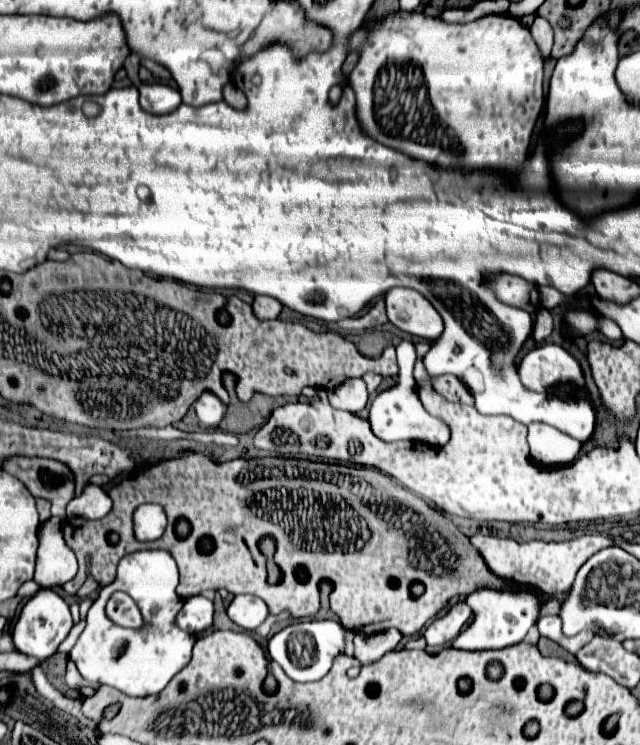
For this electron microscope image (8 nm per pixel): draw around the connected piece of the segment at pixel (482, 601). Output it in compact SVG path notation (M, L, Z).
M479 589L471 593L465 603L473 611L473 621L463 629L463 635L457 635L453 641L453 647L457 649L467 649L467 651L477 651L477 649L501 649L507 645L519 643L529 627L535 625L541 609L541 601L529 593L529 591L513 591L513 593L503 593L495 589Z

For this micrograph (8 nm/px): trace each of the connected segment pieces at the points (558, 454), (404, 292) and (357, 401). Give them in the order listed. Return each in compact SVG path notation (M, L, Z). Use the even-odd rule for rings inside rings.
M529 423L531 457L543 465L569 465L579 453L579 441L547 423Z
M395 287L385 295L385 307L389 321L405 333L433 341L443 333L441 315L419 293L405 287Z
M347 379L339 387L327 391L327 397L335 409L359 413L361 409L365 409L369 393L367 393L367 387L361 379Z

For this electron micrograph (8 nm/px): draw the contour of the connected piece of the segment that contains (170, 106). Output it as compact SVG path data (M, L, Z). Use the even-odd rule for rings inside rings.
M135 83L135 87L139 89L139 103L147 113L165 115L165 113L175 111L181 105L179 91L169 85Z

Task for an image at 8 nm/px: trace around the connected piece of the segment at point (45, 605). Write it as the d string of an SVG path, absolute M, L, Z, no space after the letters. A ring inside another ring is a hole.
M41 589L21 609L21 615L13 627L13 643L15 643L17 651L37 657L39 661L45 661L47 657L51 657L57 651L59 643L67 637L71 627L73 627L73 621L71 621L69 605L55 591Z

